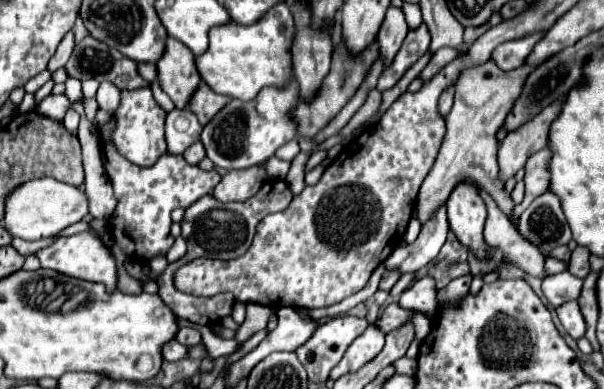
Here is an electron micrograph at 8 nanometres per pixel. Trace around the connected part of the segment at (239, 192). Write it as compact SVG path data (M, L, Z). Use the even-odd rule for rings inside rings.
M253 166L247 170L229 170L213 190L213 198L217 198L219 202L249 200L265 180L267 174L265 170L261 170L261 166Z

